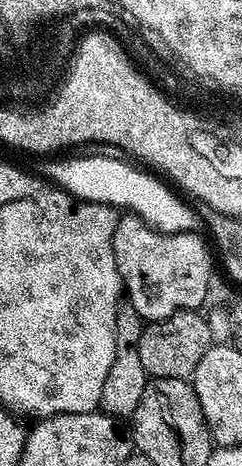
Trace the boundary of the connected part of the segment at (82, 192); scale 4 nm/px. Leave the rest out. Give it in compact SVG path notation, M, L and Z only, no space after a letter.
M59 154L47 158L43 164L42 175L51 179L54 187L68 192L78 200L92 201L94 204L109 205L117 210L126 210L136 214L151 228L163 233L195 232L202 227L202 215L191 208L186 199L181 200L164 179L158 175L137 167L130 161L111 159L93 155L83 157L71 154Z

